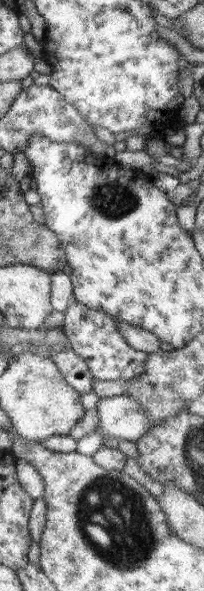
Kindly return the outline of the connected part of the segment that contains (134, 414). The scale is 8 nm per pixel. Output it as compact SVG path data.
M128 395L101 398L97 402L98 427L77 440L76 452L92 457L104 446L104 439L111 437L136 442L151 427L142 407Z

